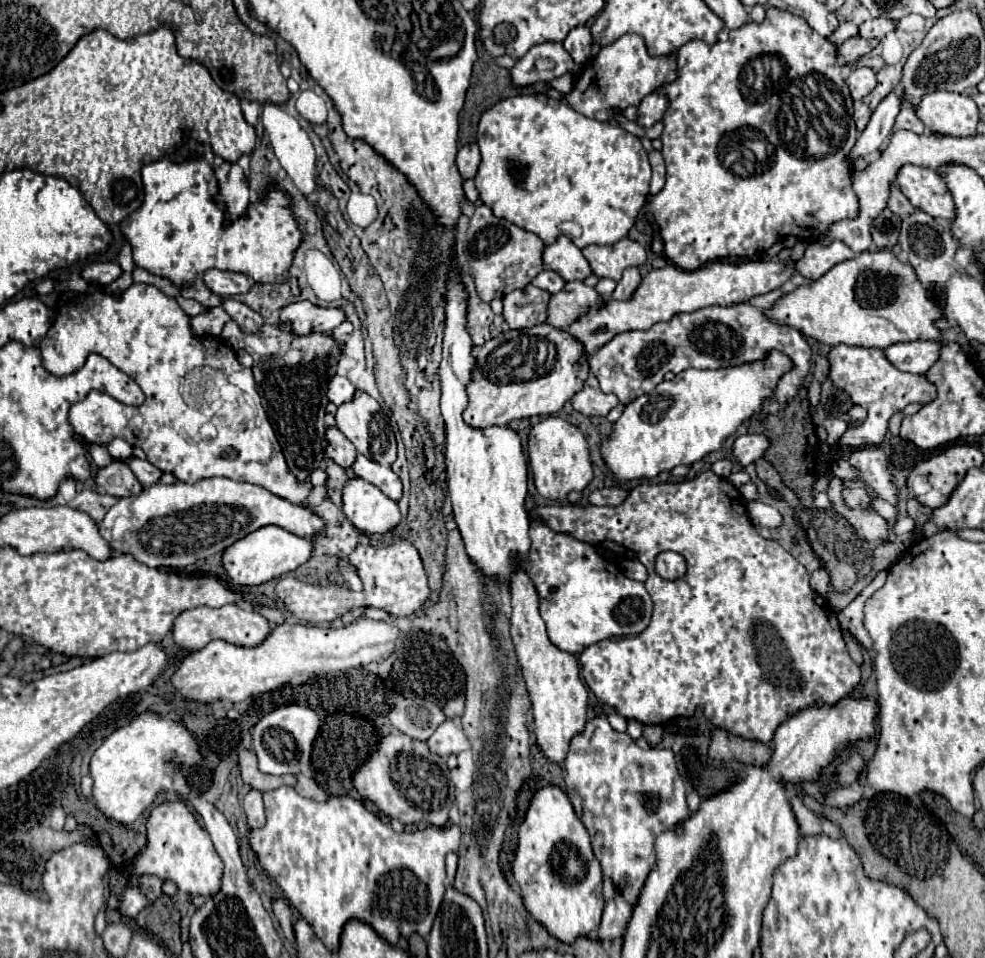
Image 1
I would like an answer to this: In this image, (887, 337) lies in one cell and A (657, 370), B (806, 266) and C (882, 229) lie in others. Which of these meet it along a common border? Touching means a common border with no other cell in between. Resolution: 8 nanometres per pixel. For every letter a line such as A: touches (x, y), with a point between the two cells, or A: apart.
A: touches (785, 324)
B: touches (833, 266)
C: touches (882, 249)

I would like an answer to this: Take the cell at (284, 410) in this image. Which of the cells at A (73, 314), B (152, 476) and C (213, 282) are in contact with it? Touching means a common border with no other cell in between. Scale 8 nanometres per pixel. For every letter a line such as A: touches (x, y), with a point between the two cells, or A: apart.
A: touches (273, 430)
B: apart
C: apart

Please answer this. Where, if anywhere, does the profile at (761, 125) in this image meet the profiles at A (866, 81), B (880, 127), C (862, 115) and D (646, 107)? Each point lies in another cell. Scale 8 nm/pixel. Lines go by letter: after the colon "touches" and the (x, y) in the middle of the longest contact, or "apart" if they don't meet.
A: touches (849, 91)
B: touches (850, 150)
C: touches (854, 119)
D: touches (666, 105)

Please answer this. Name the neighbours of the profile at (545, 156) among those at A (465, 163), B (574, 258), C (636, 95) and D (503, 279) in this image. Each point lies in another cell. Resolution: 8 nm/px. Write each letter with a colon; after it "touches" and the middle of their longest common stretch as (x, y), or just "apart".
A: touches (480, 159)
B: touches (554, 241)
C: touches (584, 114)
D: touches (513, 222)

